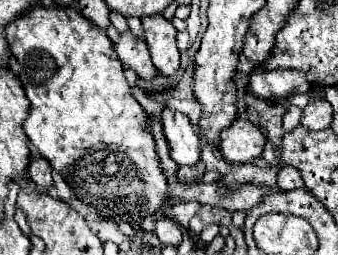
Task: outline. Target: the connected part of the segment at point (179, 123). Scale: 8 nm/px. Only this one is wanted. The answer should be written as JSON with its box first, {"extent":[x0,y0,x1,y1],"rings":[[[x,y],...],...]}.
{"extent":[161,108,199,166],"rings":[[[165,108],[161,114],[165,136],[171,146],[171,158],[179,166],[193,166],[199,162],[199,136],[189,118],[177,110]]]}

